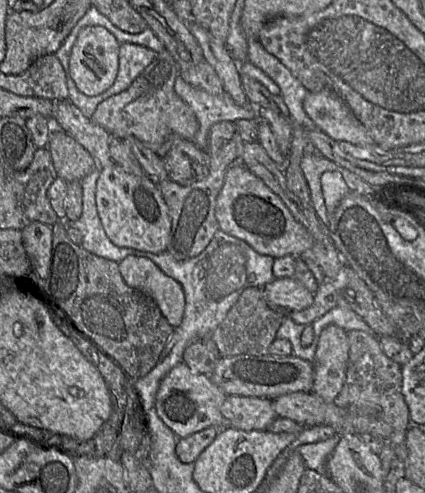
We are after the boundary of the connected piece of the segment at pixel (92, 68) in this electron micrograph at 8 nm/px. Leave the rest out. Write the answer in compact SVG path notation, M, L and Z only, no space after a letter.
M86 26L80 30L71 50L69 73L82 93L97 96L113 84L118 73L119 48L119 41L103 26Z

